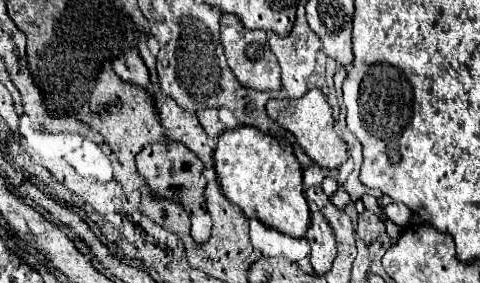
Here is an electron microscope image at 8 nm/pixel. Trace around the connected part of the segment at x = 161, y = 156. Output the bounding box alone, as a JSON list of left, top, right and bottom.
[135,140,211,242]

